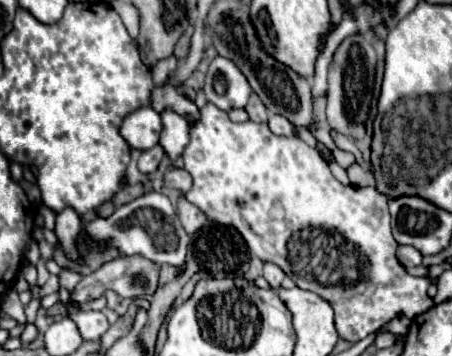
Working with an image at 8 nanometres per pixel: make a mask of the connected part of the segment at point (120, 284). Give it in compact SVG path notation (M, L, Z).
M118 256L114 260L104 262L96 272L84 276L70 298L78 302L90 302L100 298L106 290L114 290L126 300L136 300L136 298L150 300L158 288L158 276L160 276L160 266L144 256Z

